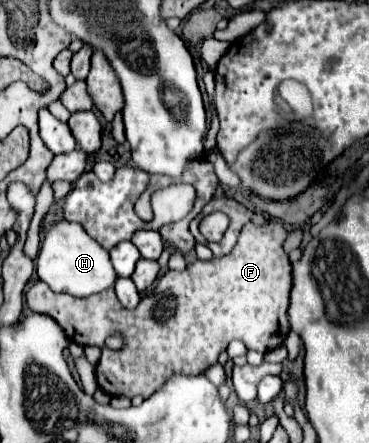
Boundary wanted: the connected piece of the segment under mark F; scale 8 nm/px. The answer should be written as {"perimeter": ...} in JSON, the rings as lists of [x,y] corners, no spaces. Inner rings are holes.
{"perimeter":[[[270,219],[266,225],[246,223],[240,231],[238,243],[224,257],[212,257],[208,261],[196,259],[184,271],[166,271],[162,279],[142,297],[136,309],[124,309],[114,295],[114,289],[106,289],[98,295],[76,299],[68,293],[54,293],[46,283],[36,281],[28,293],[26,303],[34,313],[46,313],[54,317],[66,331],[68,339],[78,345],[100,345],[102,357],[96,365],[98,387],[110,397],[144,397],[148,399],[158,391],[172,375],[200,375],[218,361],[218,355],[226,351],[232,339],[240,339],[246,349],[258,353],[268,353],[284,343],[290,325],[286,317],[290,289],[292,289],[292,267],[282,243],[286,239],[286,229],[280,221]],[[110,335],[124,335],[124,349],[106,349],[104,339]]]}

